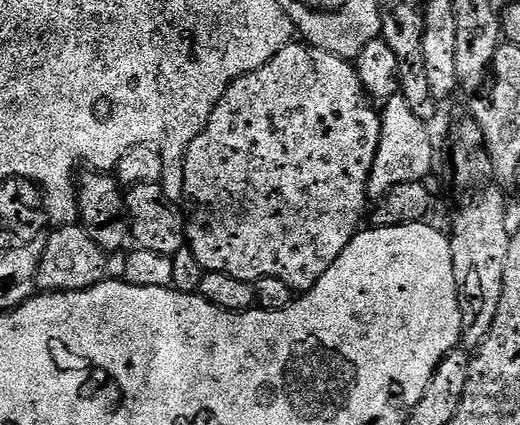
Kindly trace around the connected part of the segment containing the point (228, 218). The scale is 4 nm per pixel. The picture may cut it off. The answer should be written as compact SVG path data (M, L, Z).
M293 41L286 48L282 48L282 52L278 52L266 64L262 64L262 68L258 68L254 72L250 72L246 76L242 76L238 80L234 80L234 84L230 84L230 88L226 88L226 96L222 96L222 100L218 100L218 104L214 108L214 112L210 116L210 120L206 124L204 131L198 135L190 144L190 148L184 157L184 200L182 209L186 219L188 228L187 245L194 252L194 256L198 256L198 264L202 264L205 271L213 270L214 272L226 272L238 276L242 280L255 284L259 278L266 276L278 276L278 280L286 280L290 283L293 291L307 292L317 280L326 272L326 268L330 268L330 264L334 264L334 260L338 260L338 256L342 256L342 252L350 244L350 240L361 229L360 217L364 214L364 205L370 202L368 196L368 181L370 180L370 168L374 168L374 156L378 156L378 140L380 139L380 115L381 111L374 107L373 99L368 97L368 93L364 90L362 80L358 76L355 65L347 58L339 58L330 52L326 52L317 46L310 46L303 41Z

